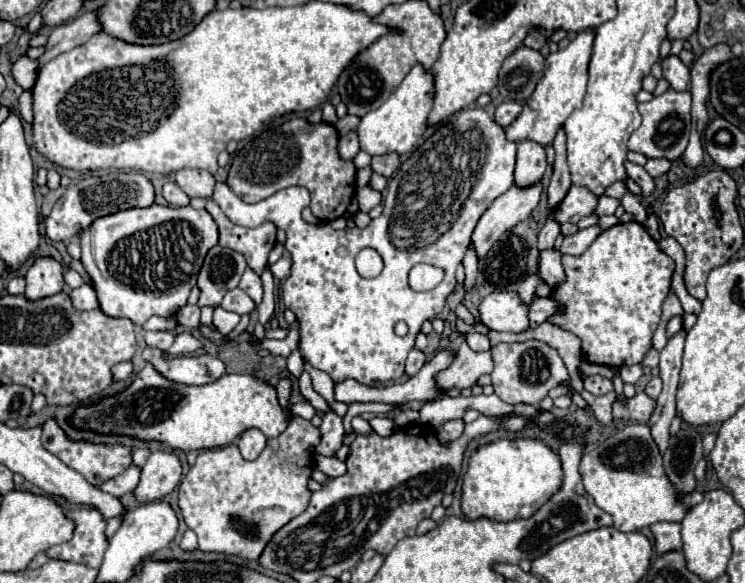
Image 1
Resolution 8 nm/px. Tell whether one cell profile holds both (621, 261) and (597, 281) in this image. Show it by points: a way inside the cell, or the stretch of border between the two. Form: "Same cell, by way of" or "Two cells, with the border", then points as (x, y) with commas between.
Same cell, by way of (628, 264)

